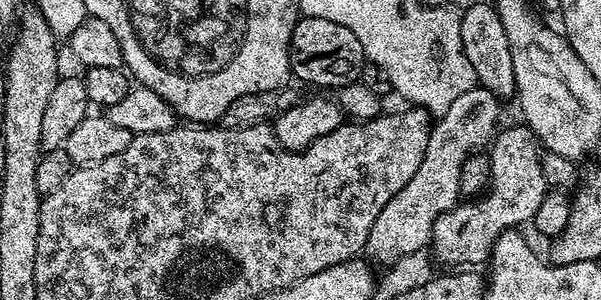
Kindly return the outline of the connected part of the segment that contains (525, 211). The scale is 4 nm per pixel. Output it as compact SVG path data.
M518 122L514 128L505 128L502 127L500 131L494 135L491 141L491 149L493 148L493 152L491 151L491 155L489 156L489 187L487 191L476 197L472 202L459 202L451 209L450 212L445 212L441 215L438 220L435 222L435 226L433 227L433 239L431 241L431 253L433 252L433 256L438 260L441 264L450 264L450 269L457 270L462 266L469 266L465 264L481 264L484 265L486 261L492 257L493 247L495 246L495 242L502 236L504 232L508 232L510 230L520 229L522 226L520 224L527 225L534 219L536 214L536 210L538 210L540 203L543 202L543 198L547 191L547 183L544 176L544 170L541 168L542 157L537 154L537 148L539 149L539 141L536 136L534 136L531 129L526 126L524 123Z

